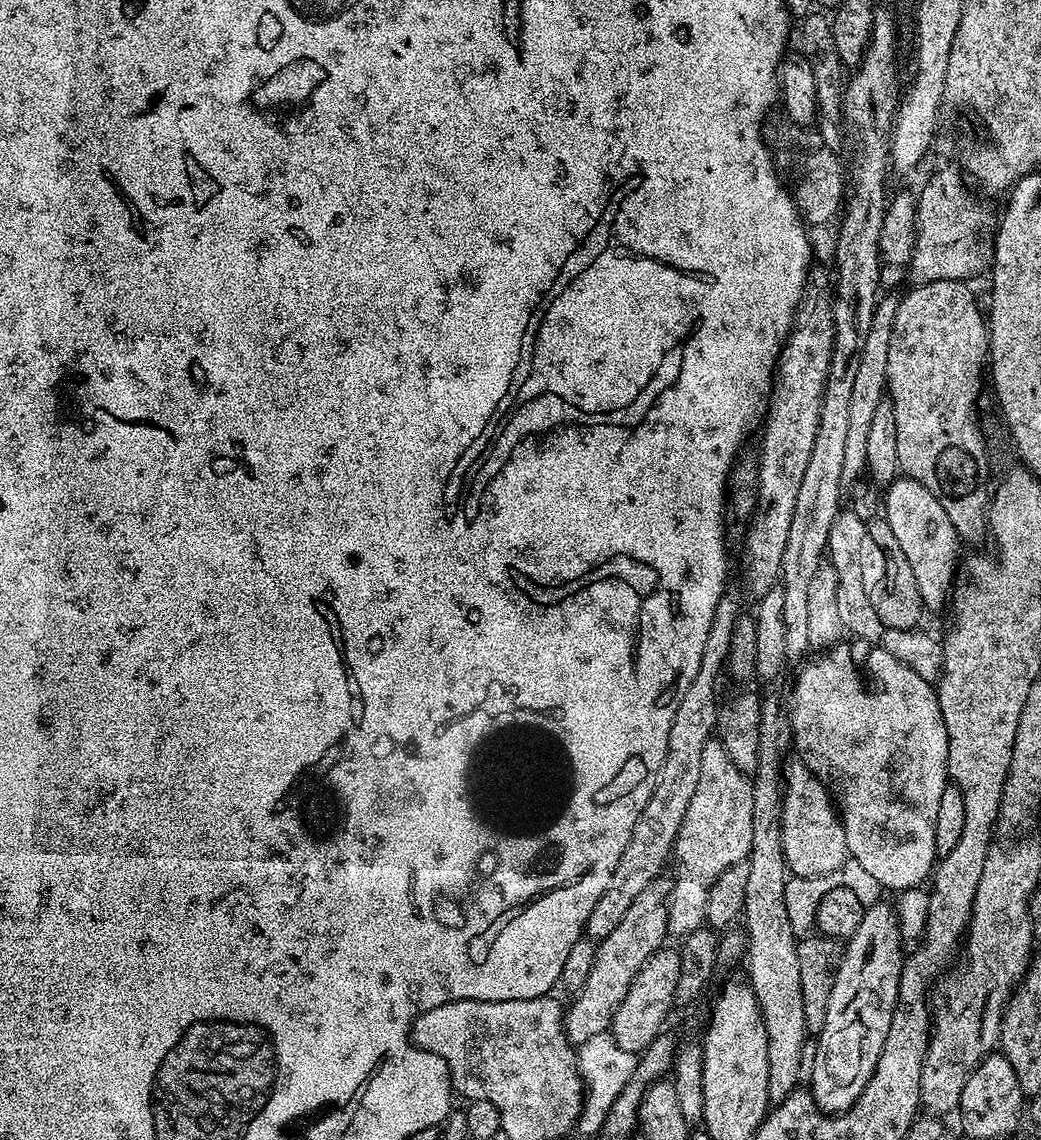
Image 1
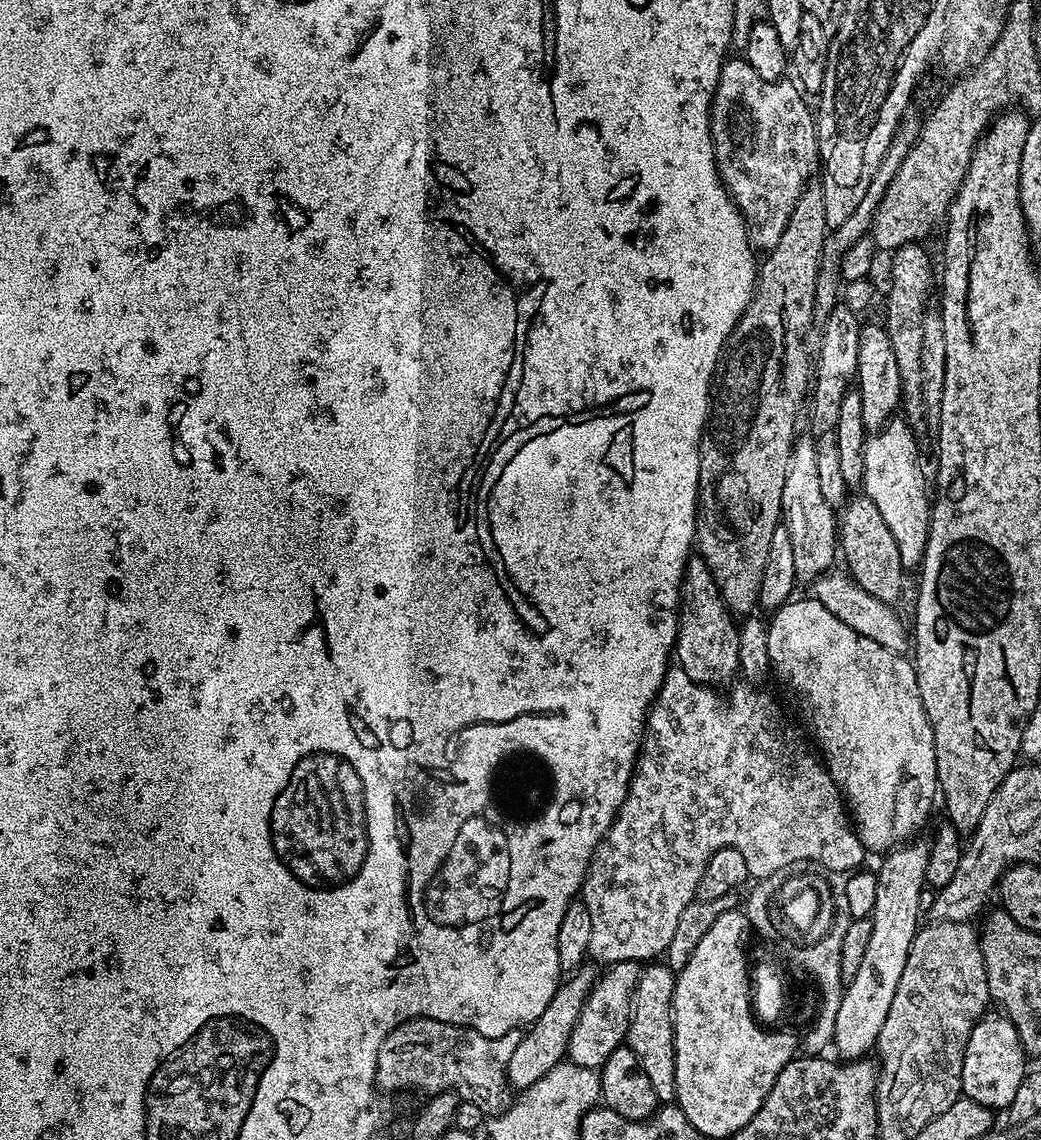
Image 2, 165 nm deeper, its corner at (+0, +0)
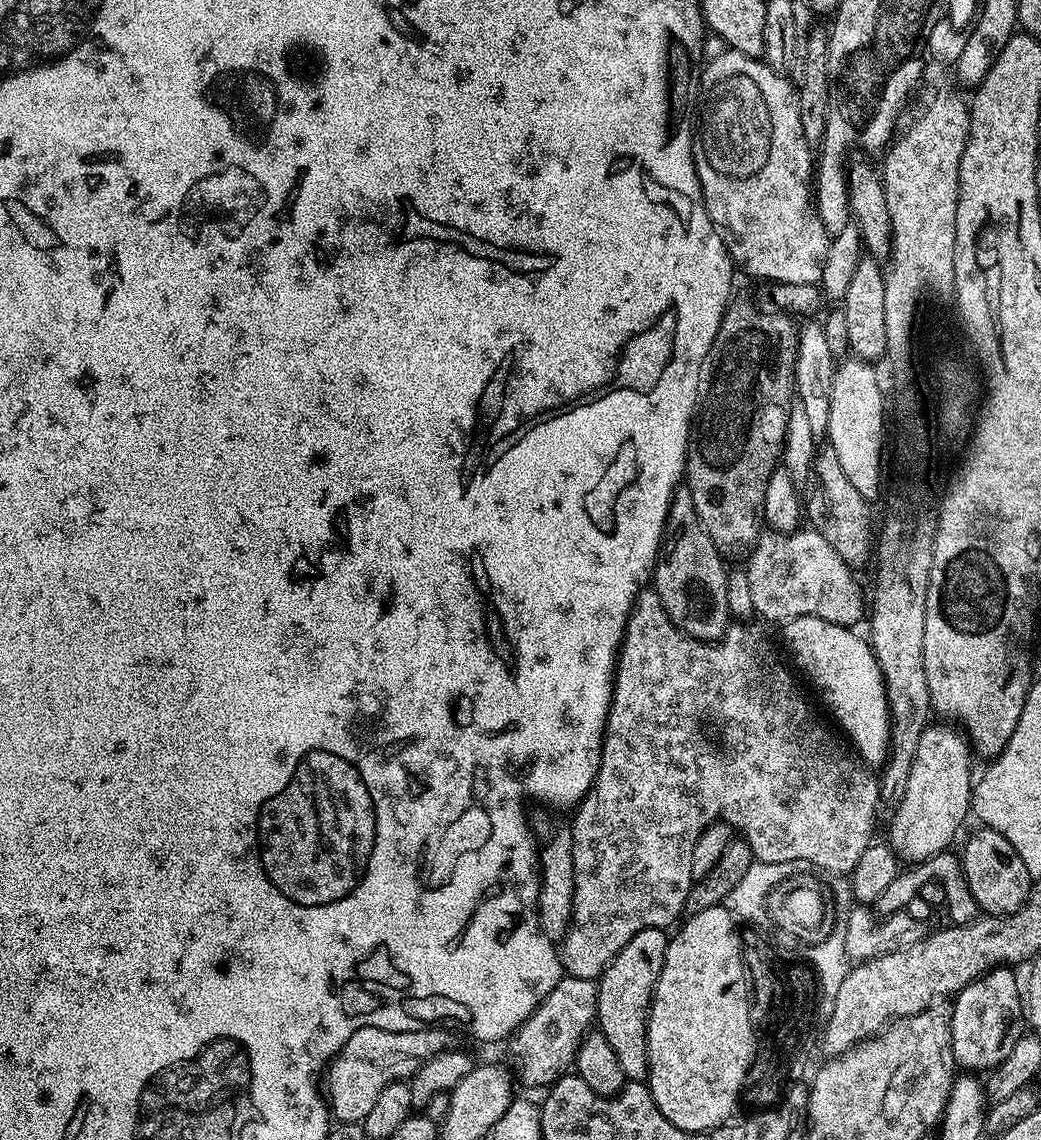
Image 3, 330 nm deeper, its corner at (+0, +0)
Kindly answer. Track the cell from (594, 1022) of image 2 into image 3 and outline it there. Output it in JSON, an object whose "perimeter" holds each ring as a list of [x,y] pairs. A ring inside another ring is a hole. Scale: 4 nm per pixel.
{"perimeter":[[[565,975],[558,986],[550,990],[548,997],[534,1009],[530,1018],[526,1018],[524,1024],[516,1029],[511,1041],[512,1052],[516,1055],[515,1075],[518,1080],[520,1075],[526,1087],[547,1089],[575,1065],[578,1050],[596,1019],[596,986],[596,980]]]}

